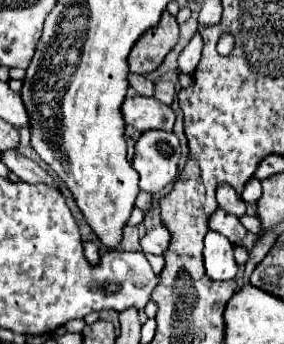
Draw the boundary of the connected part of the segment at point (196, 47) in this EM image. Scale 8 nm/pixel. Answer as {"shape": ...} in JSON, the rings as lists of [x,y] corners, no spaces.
{"shape":[[[196,34],[190,44],[182,50],[178,58],[178,70],[180,74],[194,74],[198,62],[200,62],[200,52],[202,52],[202,38]]]}

